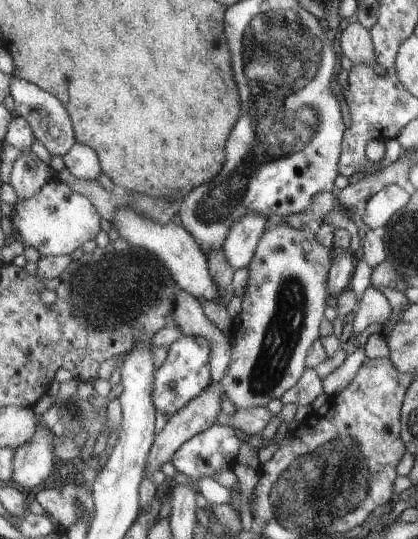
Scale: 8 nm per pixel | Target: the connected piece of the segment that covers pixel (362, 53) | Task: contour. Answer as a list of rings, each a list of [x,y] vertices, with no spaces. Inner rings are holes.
[[[360,22],[352,23],[340,35],[340,51],[354,64],[371,65],[375,61],[374,42],[371,32]]]

